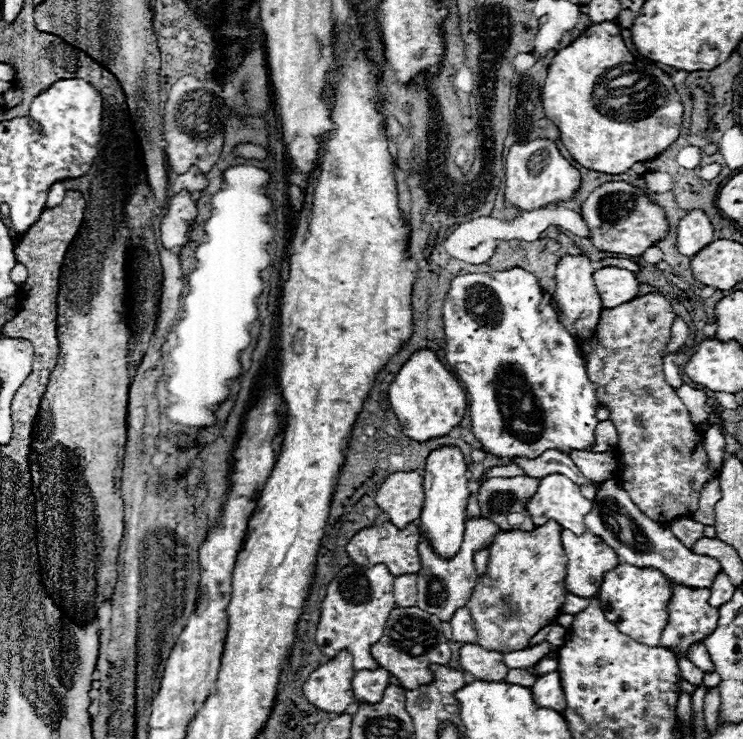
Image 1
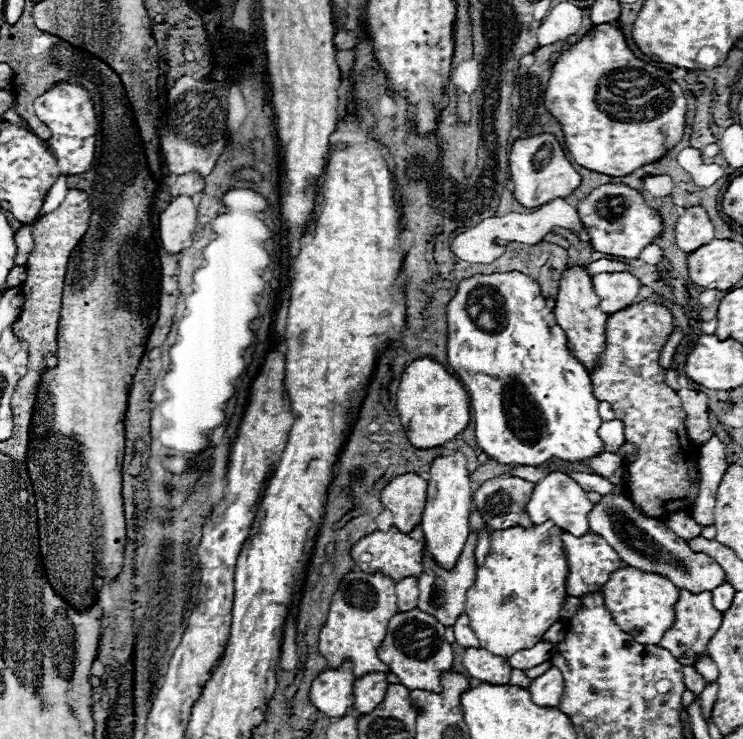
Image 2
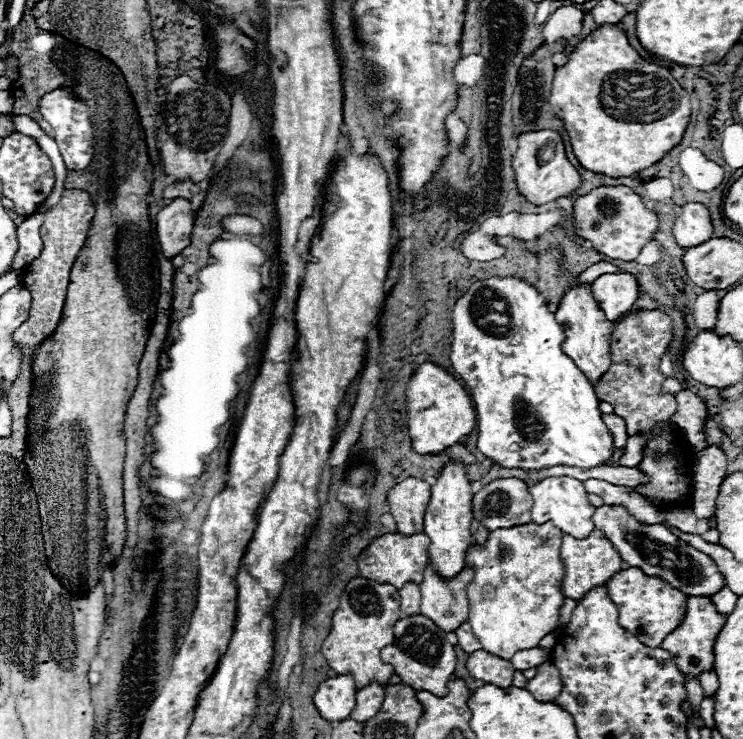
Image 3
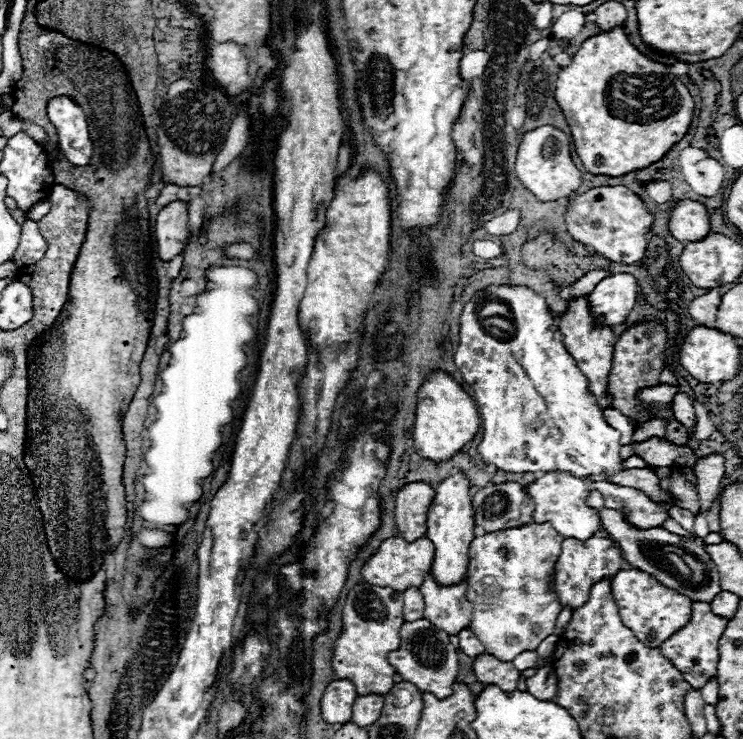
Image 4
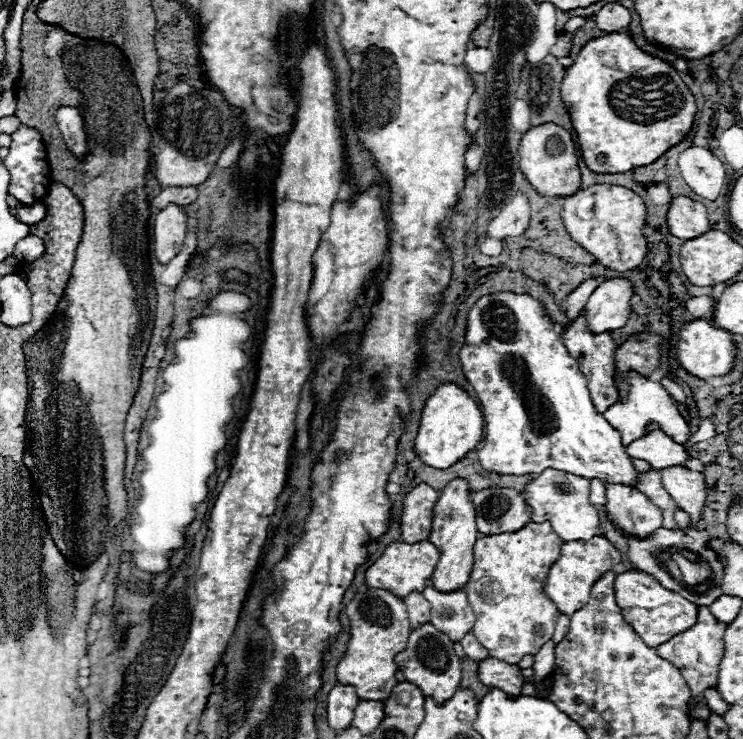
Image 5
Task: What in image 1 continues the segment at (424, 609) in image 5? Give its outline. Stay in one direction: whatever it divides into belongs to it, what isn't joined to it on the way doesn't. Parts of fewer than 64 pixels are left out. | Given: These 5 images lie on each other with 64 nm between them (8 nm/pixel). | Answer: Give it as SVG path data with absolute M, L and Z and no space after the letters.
M402 574L394 578L394 598L398 606L416 606L416 574Z

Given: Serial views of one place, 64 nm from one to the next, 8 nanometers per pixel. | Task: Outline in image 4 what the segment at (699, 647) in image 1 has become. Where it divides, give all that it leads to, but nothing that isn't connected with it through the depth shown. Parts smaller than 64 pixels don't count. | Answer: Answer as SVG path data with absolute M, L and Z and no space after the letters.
M710 678L704 686L702 686L702 696L706 704L716 704L718 702L718 694L716 694L716 678Z

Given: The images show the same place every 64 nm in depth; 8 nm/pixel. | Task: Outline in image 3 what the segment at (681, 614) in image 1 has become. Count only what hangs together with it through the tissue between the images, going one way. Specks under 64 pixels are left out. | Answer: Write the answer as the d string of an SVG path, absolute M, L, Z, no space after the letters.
M686 596L686 614L684 614L682 624L674 632L670 632L660 646L672 654L674 664L678 664L682 672L692 672L694 676L700 676L702 670L708 670L714 664L712 644L720 628L724 626L724 620L726 616L716 612L708 596Z

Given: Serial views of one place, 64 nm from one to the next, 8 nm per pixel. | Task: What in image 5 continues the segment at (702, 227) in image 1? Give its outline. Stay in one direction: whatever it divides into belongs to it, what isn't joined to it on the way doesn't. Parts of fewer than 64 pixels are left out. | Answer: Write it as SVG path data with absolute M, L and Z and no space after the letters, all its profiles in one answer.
M686 196L674 198L668 210L668 228L680 240L692 240L702 236L710 230L706 206Z

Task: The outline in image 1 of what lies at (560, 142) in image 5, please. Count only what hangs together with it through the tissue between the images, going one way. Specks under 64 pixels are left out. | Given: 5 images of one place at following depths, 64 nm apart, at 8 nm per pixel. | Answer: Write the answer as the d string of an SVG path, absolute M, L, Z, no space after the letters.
M532 140L528 144L512 144L506 160L504 202L518 210L536 210L556 202L570 202L580 188L580 172L562 158L552 140Z

